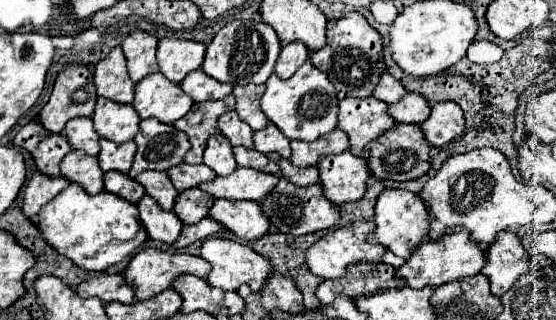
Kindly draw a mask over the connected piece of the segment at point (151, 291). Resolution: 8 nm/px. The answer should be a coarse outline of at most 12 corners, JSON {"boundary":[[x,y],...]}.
{"boundary":[[143,249],[125,281],[137,299],[171,289],[183,273],[205,279],[211,263],[187,253]]}

